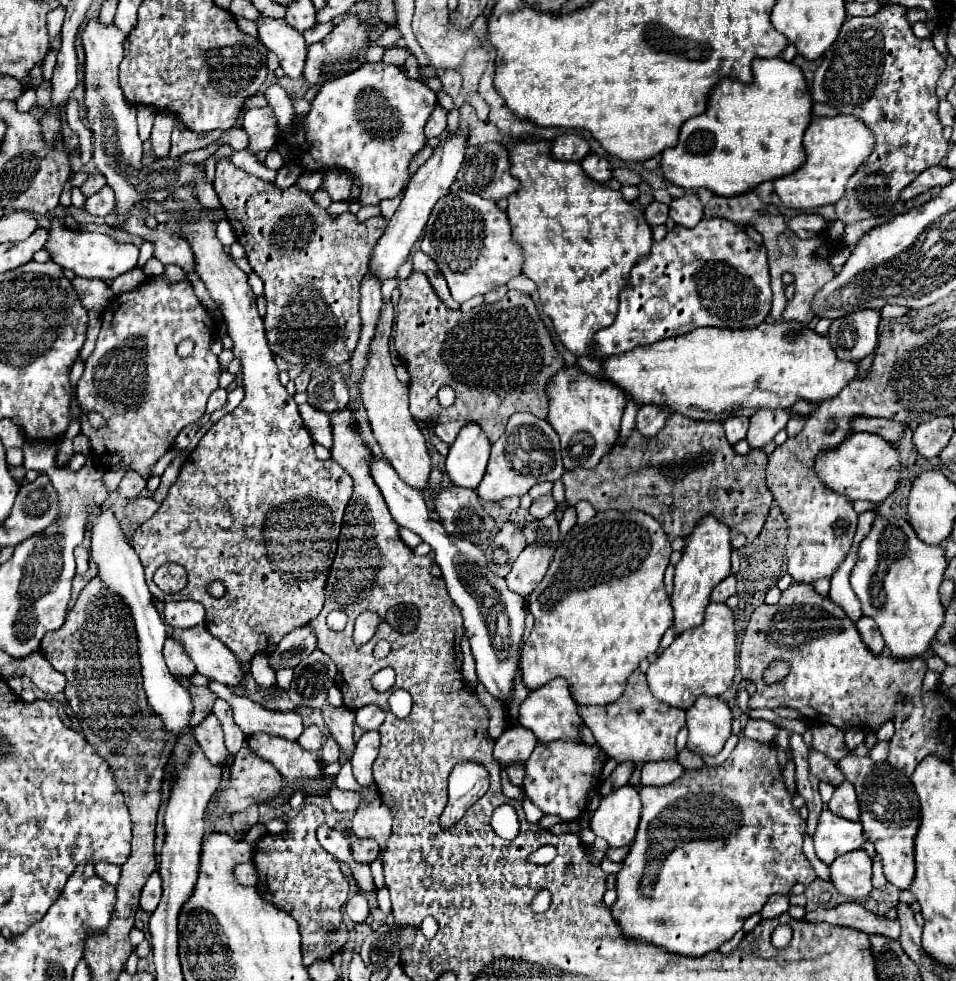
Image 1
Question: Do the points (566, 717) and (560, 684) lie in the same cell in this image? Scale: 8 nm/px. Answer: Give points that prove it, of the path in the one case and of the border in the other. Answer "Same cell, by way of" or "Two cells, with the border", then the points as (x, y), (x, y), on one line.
Same cell, by way of (561, 701)

